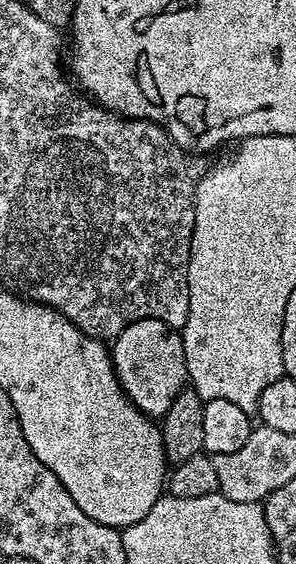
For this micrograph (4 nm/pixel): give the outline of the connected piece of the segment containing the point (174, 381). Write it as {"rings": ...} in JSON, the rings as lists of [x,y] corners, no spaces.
{"rings":[[[159,319],[133,321],[110,344],[115,375],[123,391],[138,411],[162,417],[173,405],[173,397],[188,386],[187,366],[182,334]]]}

